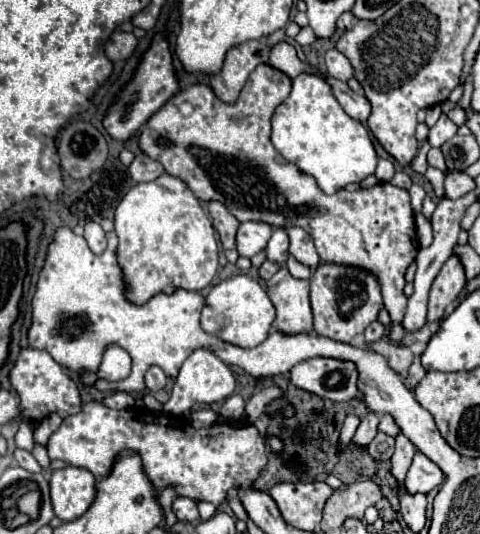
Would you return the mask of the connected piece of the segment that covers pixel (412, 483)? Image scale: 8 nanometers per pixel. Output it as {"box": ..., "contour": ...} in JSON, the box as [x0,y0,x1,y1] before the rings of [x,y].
{"box":[405,450,443,494],"contour":[[[417,450],[415,456],[413,456],[413,464],[411,464],[407,478],[405,478],[405,488],[411,494],[417,494],[417,492],[427,494],[429,490],[437,488],[441,482],[443,482],[441,468]]]}

